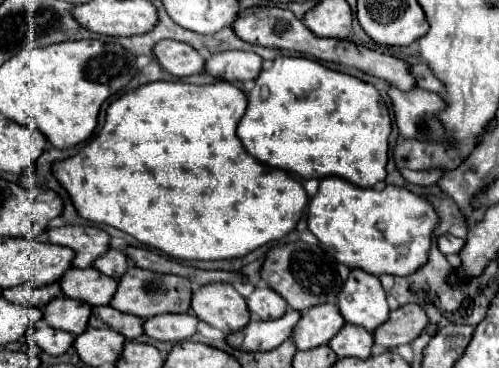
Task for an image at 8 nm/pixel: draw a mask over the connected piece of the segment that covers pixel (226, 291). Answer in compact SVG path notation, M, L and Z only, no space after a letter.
M229 283L199 287L193 293L191 309L201 321L221 329L225 335L239 331L249 323L247 303Z

